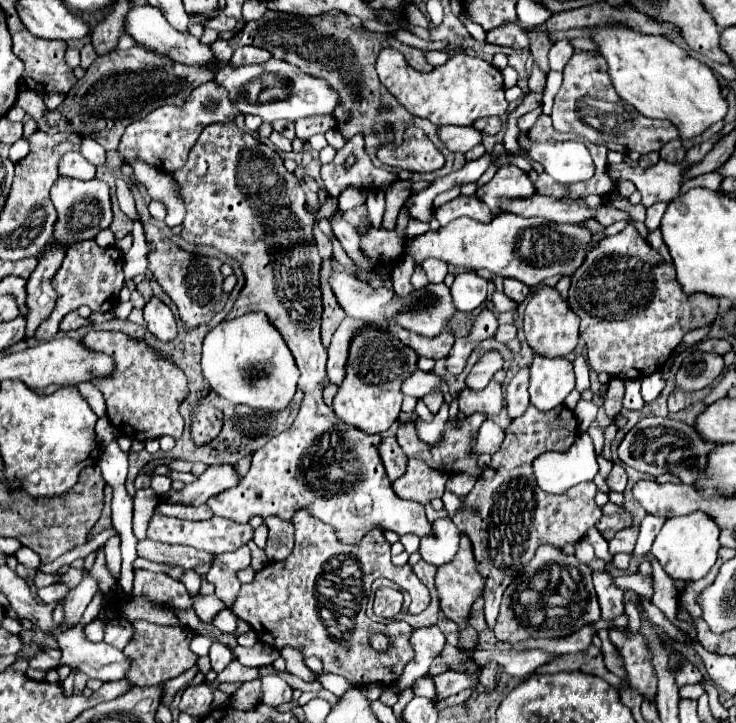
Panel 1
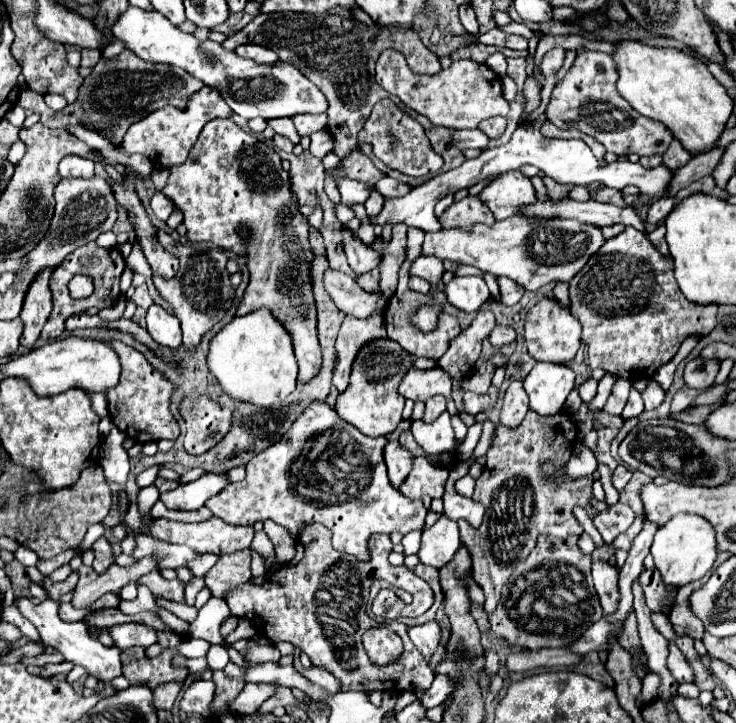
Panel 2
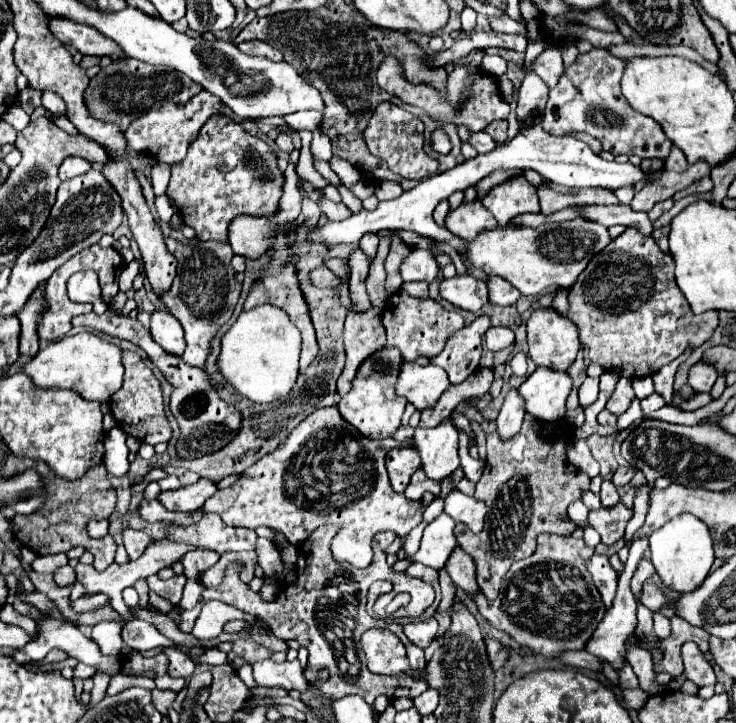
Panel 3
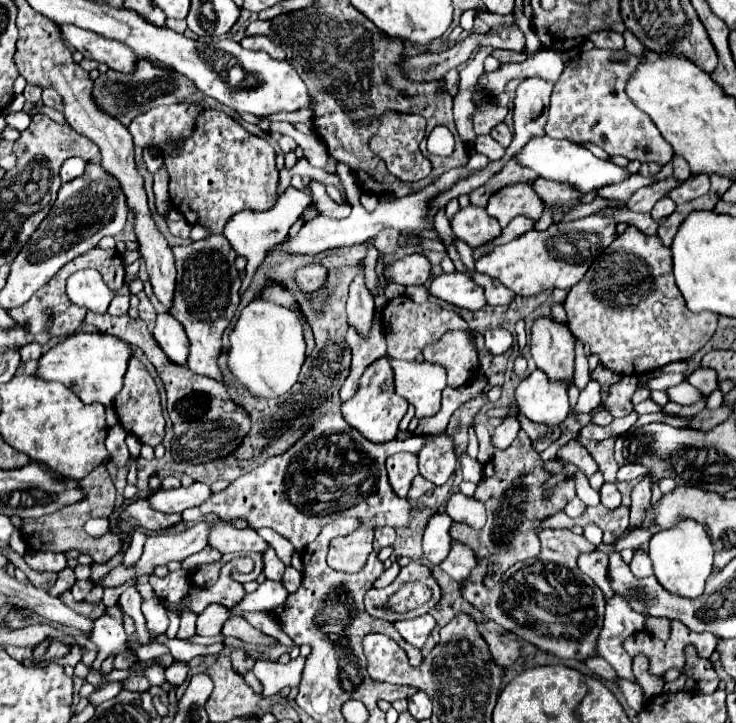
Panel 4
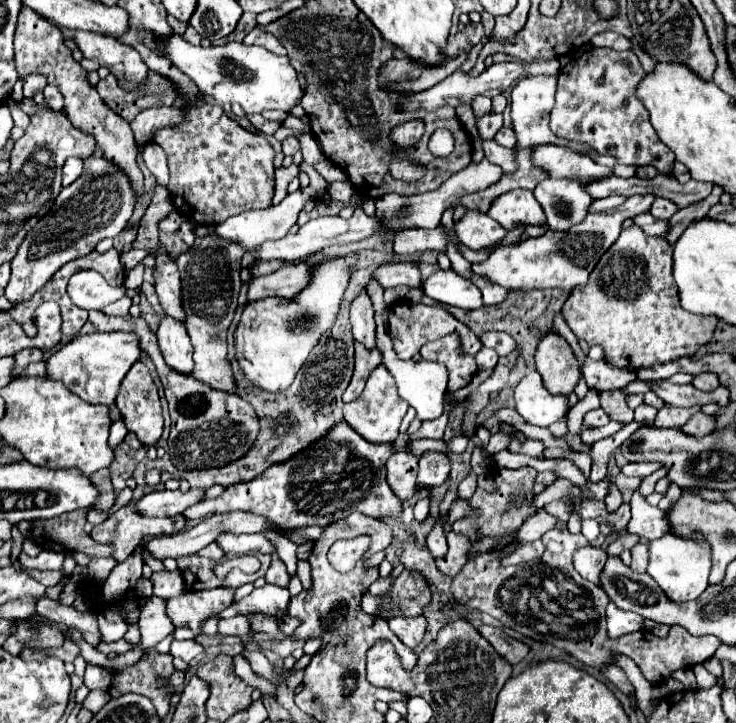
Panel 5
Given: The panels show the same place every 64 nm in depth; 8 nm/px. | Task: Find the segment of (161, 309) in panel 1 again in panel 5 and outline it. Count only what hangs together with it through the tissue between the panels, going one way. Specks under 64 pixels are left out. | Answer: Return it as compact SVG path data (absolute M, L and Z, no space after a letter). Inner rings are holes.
M164 316L156 336L158 336L158 344L160 344L166 364L180 374L192 374L194 348L192 348L190 336L186 332L186 326L180 324L178 320L172 320L170 316Z

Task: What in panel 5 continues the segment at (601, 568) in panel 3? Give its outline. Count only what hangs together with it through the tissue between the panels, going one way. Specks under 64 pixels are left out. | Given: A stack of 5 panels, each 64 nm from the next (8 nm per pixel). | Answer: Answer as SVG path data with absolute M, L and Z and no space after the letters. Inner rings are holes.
M584 546L574 552L574 568L582 578L596 584L596 576L600 576L600 568L604 568L606 558L608 556L602 548Z

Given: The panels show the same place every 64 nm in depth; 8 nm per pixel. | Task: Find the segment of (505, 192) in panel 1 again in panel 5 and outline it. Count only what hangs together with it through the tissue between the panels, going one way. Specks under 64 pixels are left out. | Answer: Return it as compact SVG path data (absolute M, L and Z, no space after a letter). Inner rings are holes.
M528 190L508 192L492 202L488 216L494 218L502 228L516 230L520 226L536 226L546 224L544 210Z

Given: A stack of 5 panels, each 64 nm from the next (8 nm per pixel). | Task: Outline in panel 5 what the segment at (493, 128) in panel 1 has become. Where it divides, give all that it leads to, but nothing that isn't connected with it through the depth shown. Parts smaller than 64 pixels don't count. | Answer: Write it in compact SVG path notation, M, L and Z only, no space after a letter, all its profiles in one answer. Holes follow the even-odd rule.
M502 128L498 134L496 134L496 142L504 148L516 148L516 134L512 128Z

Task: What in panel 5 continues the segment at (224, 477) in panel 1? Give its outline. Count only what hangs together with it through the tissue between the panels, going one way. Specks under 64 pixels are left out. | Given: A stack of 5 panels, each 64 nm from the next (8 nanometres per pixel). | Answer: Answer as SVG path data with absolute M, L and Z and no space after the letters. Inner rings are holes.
M154 490L142 496L134 510L140 516L150 516L150 518L166 518L174 514L182 514L188 506L200 502L204 496L202 490L188 490L188 492L170 492L170 490Z

